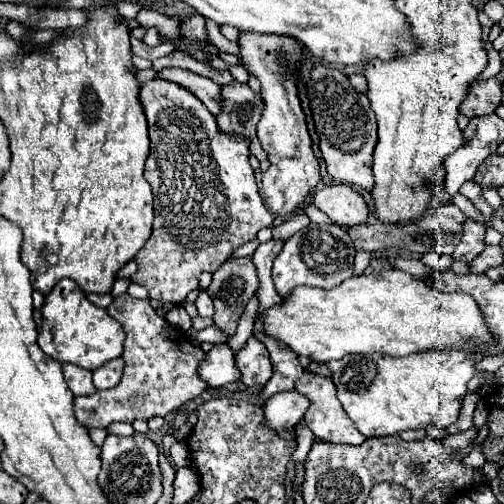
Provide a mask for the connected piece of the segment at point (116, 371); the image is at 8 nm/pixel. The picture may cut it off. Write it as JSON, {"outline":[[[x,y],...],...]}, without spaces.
{"outline":[[[121,358],[109,360],[99,370],[93,372],[93,384],[95,384],[97,390],[115,388],[119,384],[119,380],[121,380],[121,374],[123,374],[123,360]]]}

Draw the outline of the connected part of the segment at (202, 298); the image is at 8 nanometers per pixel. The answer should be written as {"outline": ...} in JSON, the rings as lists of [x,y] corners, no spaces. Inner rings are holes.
{"outline":[[[205,290],[199,292],[195,306],[199,310],[199,316],[207,316],[207,318],[213,316],[213,302],[211,302],[211,298],[209,298],[209,294]]]}

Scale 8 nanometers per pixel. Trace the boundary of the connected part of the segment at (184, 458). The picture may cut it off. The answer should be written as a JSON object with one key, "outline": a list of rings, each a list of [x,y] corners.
{"outline":[[[180,442],[174,443],[170,448],[170,455],[176,467],[186,467],[190,464],[189,452],[183,444]]]}

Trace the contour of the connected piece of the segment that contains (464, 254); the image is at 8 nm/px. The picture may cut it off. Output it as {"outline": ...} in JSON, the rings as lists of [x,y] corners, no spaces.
{"outline":[[[467,218],[467,222],[463,224],[463,238],[457,244],[453,258],[461,260],[465,264],[473,262],[477,254],[481,254],[485,250],[485,242],[483,242],[483,226],[477,224],[475,220]]]}

